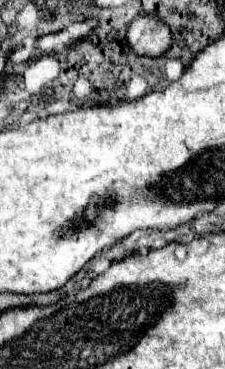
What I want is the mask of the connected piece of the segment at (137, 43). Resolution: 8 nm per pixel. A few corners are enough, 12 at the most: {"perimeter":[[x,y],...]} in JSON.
{"perimeter":[[138,17],[128,27],[136,55],[160,57],[172,43],[156,17]]}

